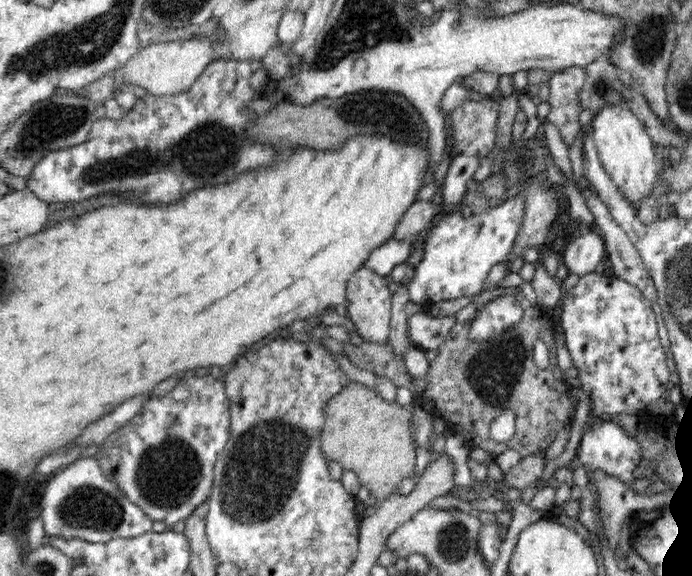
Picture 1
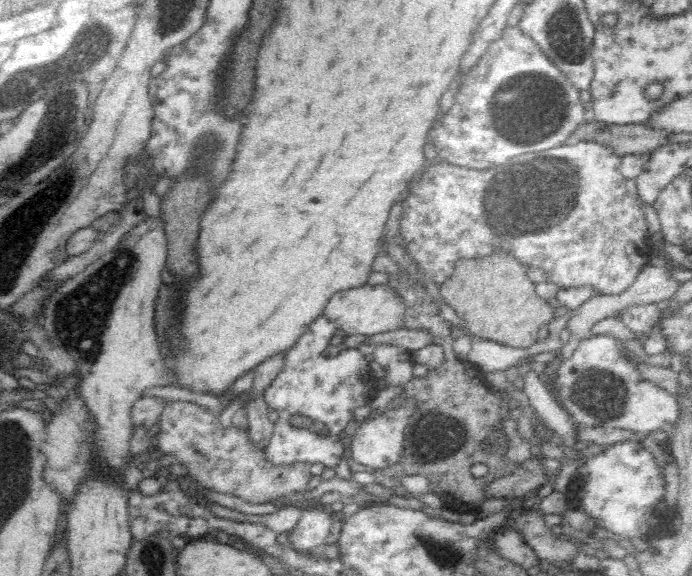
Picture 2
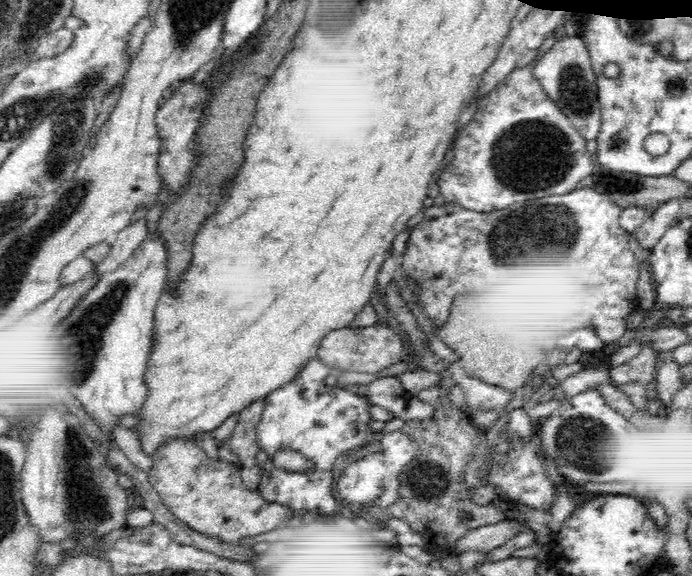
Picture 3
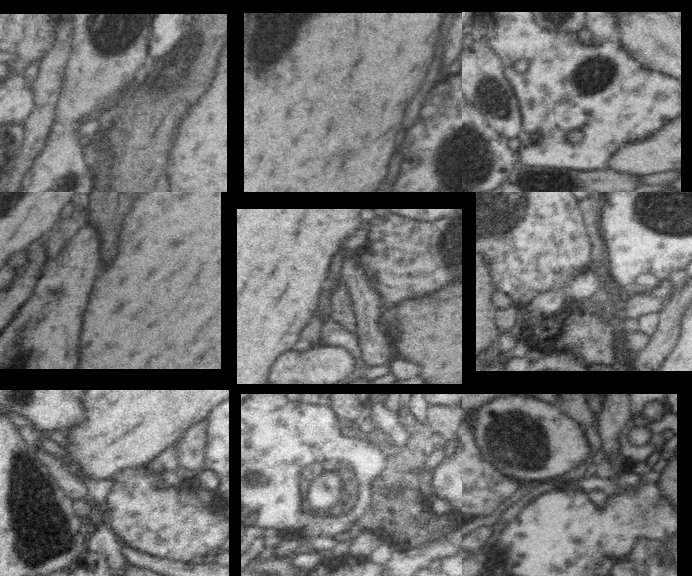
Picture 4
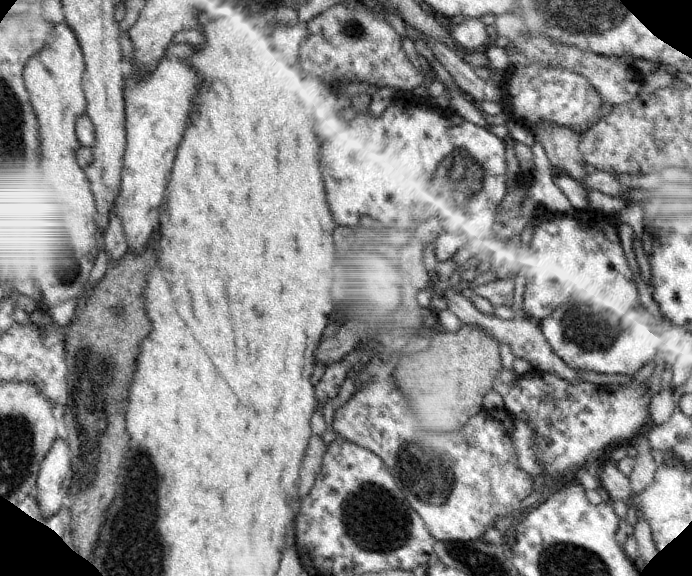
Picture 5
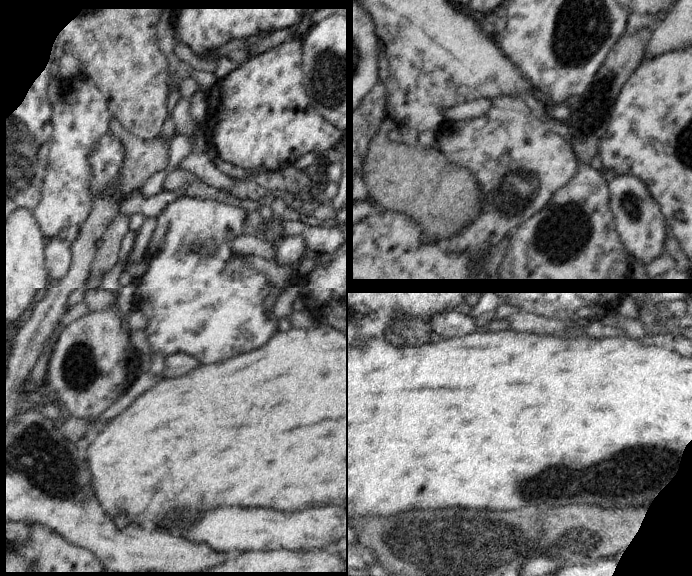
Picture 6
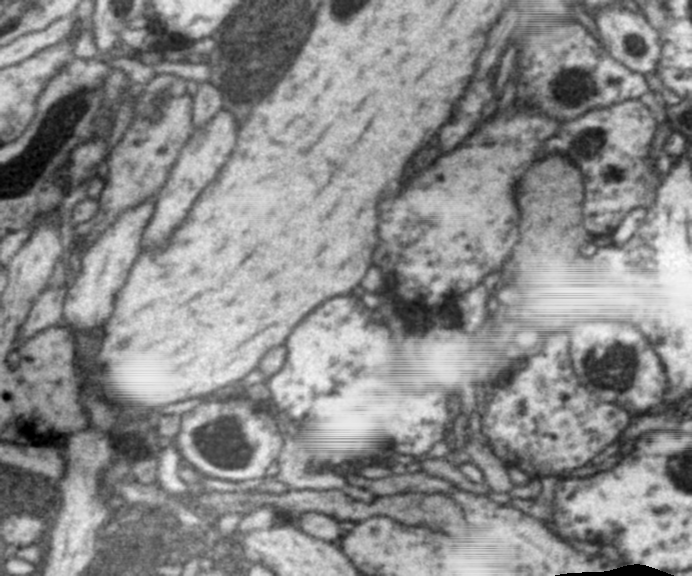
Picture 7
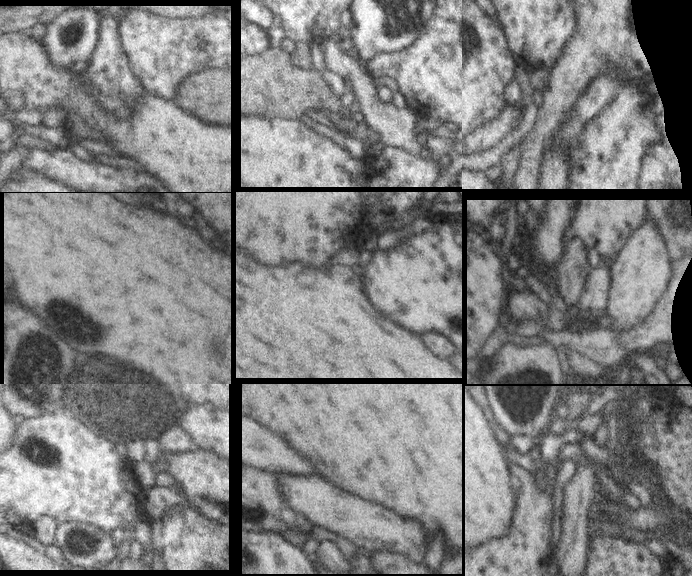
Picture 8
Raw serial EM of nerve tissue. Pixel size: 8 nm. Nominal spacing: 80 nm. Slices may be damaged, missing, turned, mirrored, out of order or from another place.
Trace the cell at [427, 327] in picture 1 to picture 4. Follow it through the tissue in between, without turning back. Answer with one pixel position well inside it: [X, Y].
[349, 399]

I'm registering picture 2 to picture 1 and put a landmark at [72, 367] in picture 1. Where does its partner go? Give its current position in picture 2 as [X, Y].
[420, 14]

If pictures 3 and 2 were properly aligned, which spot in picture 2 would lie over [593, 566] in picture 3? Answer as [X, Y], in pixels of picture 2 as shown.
[609, 515]

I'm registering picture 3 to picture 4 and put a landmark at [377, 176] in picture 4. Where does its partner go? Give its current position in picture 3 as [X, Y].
[433, 165]

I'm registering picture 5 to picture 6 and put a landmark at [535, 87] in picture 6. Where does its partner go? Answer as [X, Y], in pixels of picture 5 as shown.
[525, 519]

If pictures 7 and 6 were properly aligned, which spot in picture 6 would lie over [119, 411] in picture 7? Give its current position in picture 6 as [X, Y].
[59, 477]

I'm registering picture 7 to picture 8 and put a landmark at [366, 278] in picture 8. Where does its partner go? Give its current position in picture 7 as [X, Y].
[346, 299]

